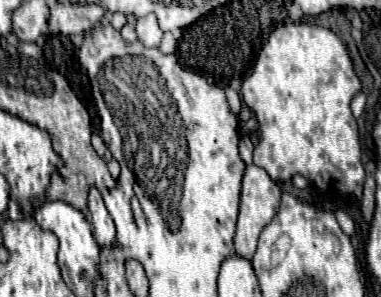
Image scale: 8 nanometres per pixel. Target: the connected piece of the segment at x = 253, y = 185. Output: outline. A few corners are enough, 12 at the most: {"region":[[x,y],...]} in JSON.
{"region":[[246,166],[234,250],[252,258],[282,190],[258,166]]}

